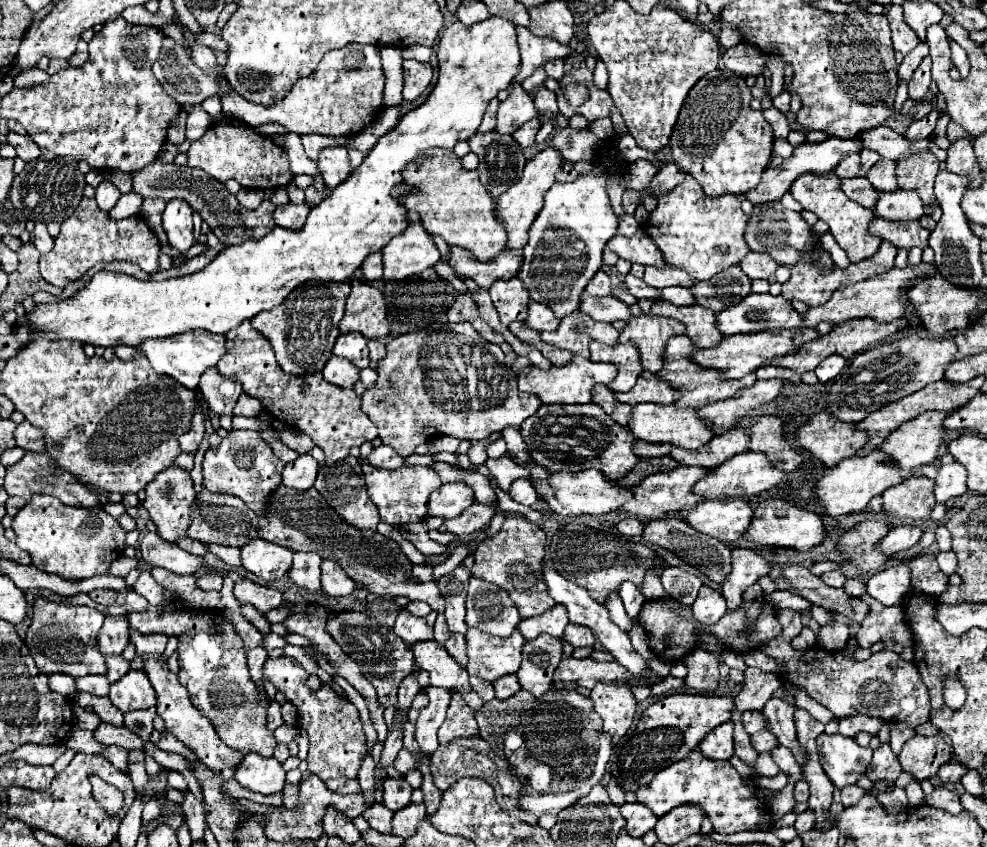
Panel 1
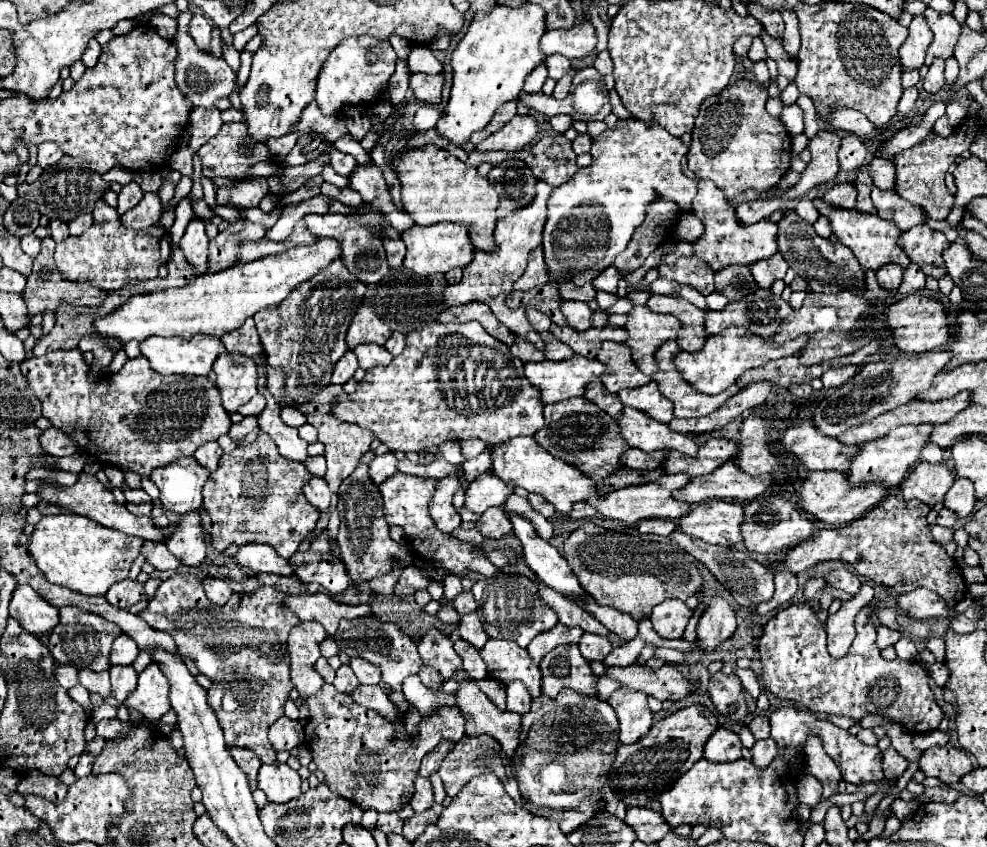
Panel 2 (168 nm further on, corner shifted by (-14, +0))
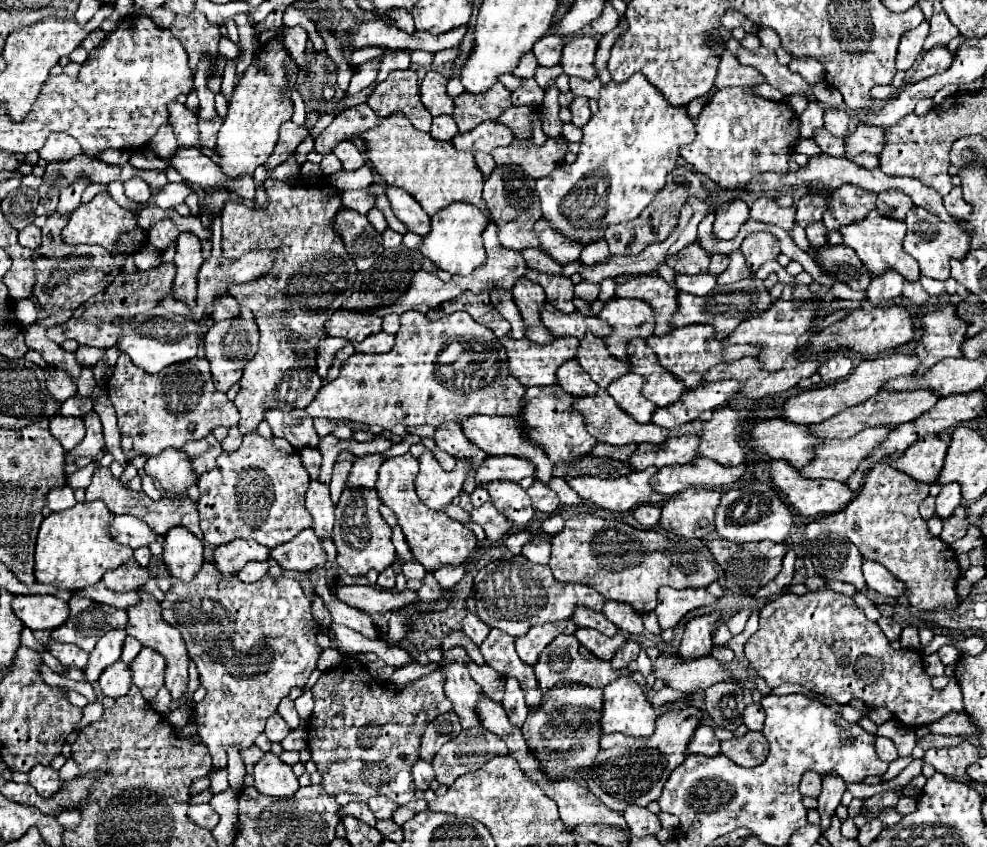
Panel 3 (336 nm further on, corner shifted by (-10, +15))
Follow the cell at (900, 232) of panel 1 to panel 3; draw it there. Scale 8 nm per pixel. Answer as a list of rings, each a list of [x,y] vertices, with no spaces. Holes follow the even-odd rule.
[[[922,207],[910,209],[910,213],[906,215],[906,225],[908,225],[908,233],[904,237],[904,251],[918,261],[920,273],[926,277],[932,277],[932,279],[948,279],[950,277],[950,259],[966,255],[966,251],[970,247],[968,245],[970,237],[962,229],[958,229],[958,225],[944,223]]]

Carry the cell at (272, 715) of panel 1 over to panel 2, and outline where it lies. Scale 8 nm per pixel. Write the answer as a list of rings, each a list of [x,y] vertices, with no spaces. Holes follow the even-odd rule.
[[[282,716],[280,720],[274,722],[274,726],[270,726],[268,730],[268,738],[270,744],[276,748],[276,752],[282,750],[292,750],[300,744],[300,736],[302,736],[302,726],[298,720],[290,720],[286,716]]]

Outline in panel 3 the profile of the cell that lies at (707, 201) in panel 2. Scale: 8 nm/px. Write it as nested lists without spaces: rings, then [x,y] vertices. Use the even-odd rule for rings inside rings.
[[[760,197],[754,201],[752,205],[752,213],[750,217],[756,221],[762,221],[766,225],[778,225],[784,231],[792,231],[792,223],[794,223],[794,215],[796,209],[794,207],[778,207],[770,197]]]

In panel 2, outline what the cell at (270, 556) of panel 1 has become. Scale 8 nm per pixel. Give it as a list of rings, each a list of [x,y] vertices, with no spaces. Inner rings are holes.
[[[246,544],[234,554],[238,566],[250,568],[254,572],[268,572],[278,576],[292,576],[292,566],[286,558],[278,556],[268,544]]]

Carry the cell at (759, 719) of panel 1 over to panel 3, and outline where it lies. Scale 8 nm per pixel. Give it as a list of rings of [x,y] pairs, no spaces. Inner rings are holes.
[[[752,703],[744,709],[744,723],[750,731],[762,731],[764,727],[764,709],[760,703]]]

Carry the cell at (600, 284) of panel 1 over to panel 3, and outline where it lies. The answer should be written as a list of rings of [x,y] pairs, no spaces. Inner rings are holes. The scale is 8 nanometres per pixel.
[[[596,241],[594,245],[586,245],[586,249],[582,249],[582,263],[584,265],[600,265],[600,263],[606,263],[606,259],[610,257],[608,253],[608,245],[606,241]]]

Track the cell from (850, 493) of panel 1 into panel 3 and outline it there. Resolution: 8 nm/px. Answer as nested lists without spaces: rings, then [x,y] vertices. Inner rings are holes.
[[[772,461],[772,479],[776,481],[778,489],[788,497],[788,503],[794,505],[798,509],[800,515],[804,517],[822,517],[822,515],[832,515],[836,511],[842,511],[852,499],[854,499],[854,491],[840,481],[830,481],[830,479],[808,479],[802,477],[800,471],[796,471],[794,465],[790,465],[788,461]]]

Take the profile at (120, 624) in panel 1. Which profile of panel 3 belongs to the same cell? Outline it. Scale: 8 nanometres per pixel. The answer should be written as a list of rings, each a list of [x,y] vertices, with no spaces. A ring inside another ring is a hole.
[[[112,629],[110,633],[106,633],[106,635],[98,641],[98,645],[96,645],[96,649],[90,653],[88,665],[86,665],[86,669],[84,669],[86,681],[94,683],[108,665],[112,665],[112,663],[116,663],[116,661],[120,659],[122,647],[124,647],[124,639],[126,639],[126,631],[124,631],[124,629]]]

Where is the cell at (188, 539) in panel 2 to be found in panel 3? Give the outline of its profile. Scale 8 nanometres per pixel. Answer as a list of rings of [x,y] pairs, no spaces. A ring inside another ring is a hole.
[[[174,527],[166,533],[166,545],[162,559],[170,567],[170,575],[190,581],[198,571],[198,565],[204,561],[202,541],[184,527]]]

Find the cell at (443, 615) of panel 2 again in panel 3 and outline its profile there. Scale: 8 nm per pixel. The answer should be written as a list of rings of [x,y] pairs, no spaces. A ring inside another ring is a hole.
[[[426,573],[424,585],[418,589],[418,599],[432,603],[432,601],[438,601],[440,597],[442,597],[442,587],[438,587],[438,581],[434,579],[432,573]]]

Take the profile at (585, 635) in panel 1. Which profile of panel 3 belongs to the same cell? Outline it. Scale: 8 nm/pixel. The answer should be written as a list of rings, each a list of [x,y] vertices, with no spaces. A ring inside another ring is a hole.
[[[586,627],[576,629],[574,637],[576,637],[586,649],[590,649],[590,653],[594,653],[596,657],[602,657],[602,659],[612,659],[614,653],[616,653],[616,651],[622,647],[622,643],[626,641],[626,637],[622,637],[620,633],[614,635],[614,637],[606,637],[606,635],[602,635],[600,631],[586,629]]]

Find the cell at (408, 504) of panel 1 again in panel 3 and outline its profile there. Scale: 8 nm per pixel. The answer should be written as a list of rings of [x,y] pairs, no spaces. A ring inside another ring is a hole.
[[[410,453],[386,459],[380,467],[376,481],[376,491],[380,501],[396,513],[398,525],[402,527],[402,533],[406,535],[406,541],[410,543],[416,561],[420,561],[426,567],[426,571],[436,571],[442,565],[464,563],[466,557],[478,547],[476,535],[470,529],[466,529],[462,523],[450,519],[446,513],[434,513],[426,509],[414,489],[416,475],[418,475],[418,459],[414,459]]]

